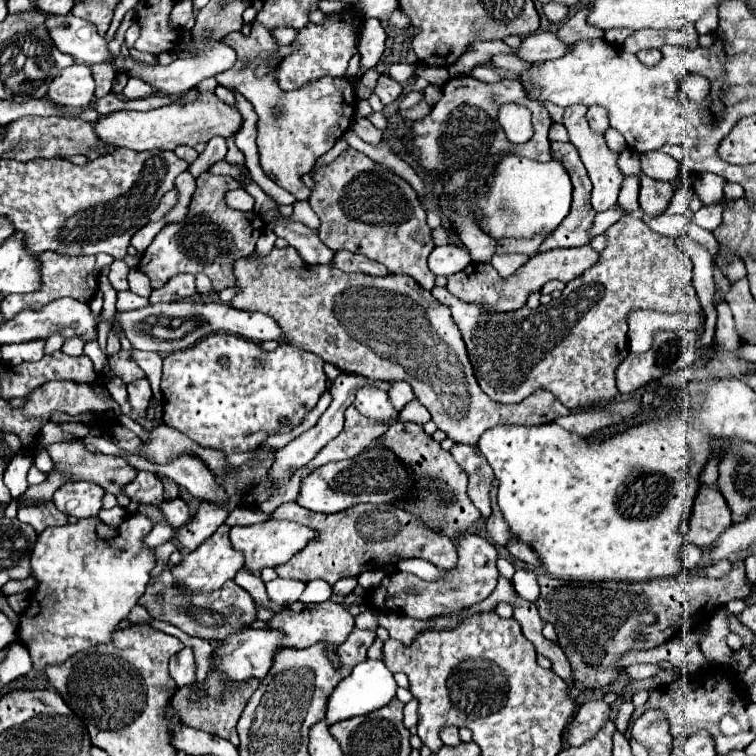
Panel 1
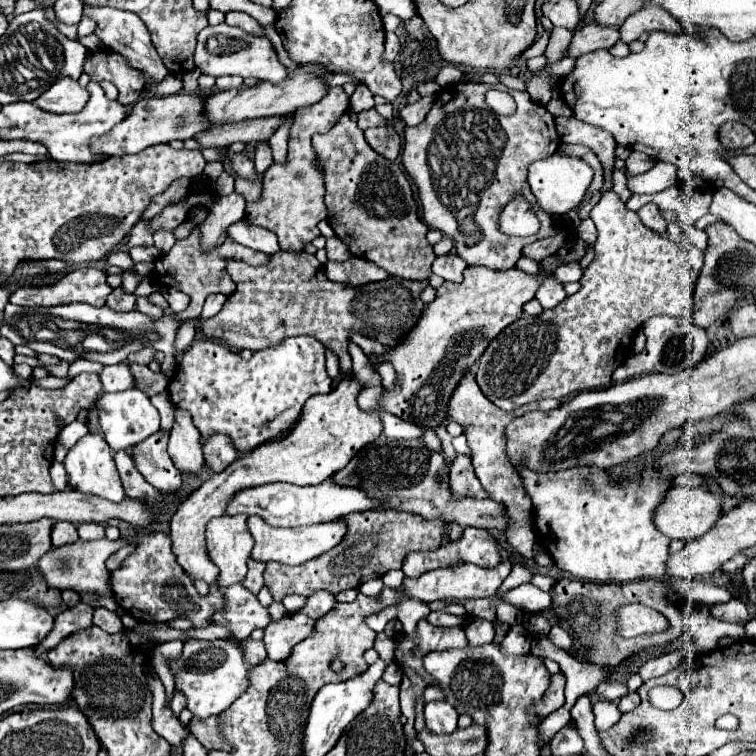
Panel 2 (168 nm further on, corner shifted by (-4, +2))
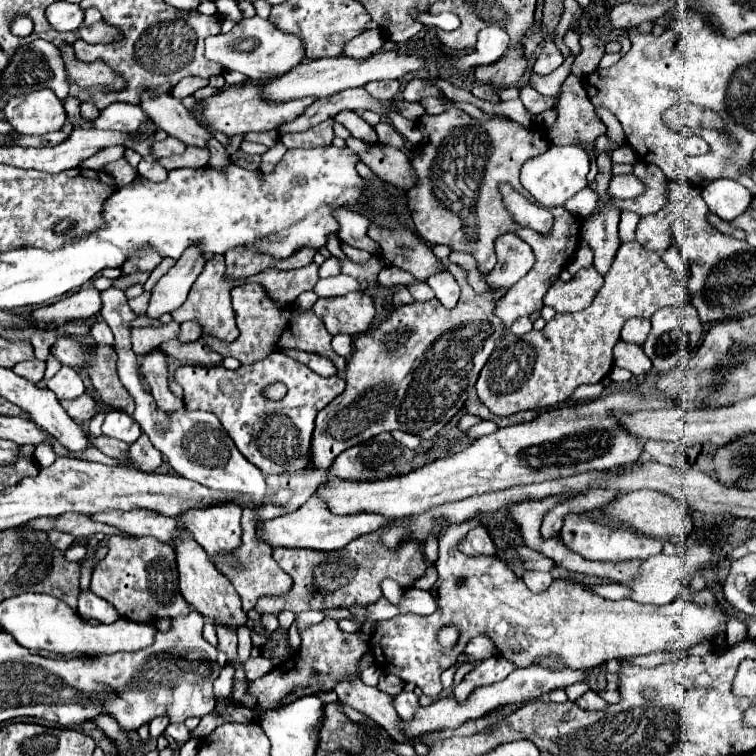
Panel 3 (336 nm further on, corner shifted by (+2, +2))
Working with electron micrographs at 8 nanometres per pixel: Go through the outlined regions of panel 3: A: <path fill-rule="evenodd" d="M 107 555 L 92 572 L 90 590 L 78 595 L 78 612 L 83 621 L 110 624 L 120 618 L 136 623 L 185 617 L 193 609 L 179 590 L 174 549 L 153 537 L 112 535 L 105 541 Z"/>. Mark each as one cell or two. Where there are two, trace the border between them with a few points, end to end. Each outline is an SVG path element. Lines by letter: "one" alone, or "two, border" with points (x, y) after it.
A: two, border (90, 590), (104, 598), (120, 617)

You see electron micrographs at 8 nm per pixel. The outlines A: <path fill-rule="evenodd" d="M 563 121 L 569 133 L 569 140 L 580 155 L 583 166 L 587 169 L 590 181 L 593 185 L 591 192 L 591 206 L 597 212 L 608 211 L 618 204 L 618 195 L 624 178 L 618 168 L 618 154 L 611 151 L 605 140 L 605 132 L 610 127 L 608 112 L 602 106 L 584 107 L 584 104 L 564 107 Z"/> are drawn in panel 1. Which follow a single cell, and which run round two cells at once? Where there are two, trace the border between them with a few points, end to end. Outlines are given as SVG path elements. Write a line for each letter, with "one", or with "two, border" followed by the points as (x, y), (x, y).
A: two, border (588, 107), (585, 113), (586, 121), (594, 130), (603, 134)

